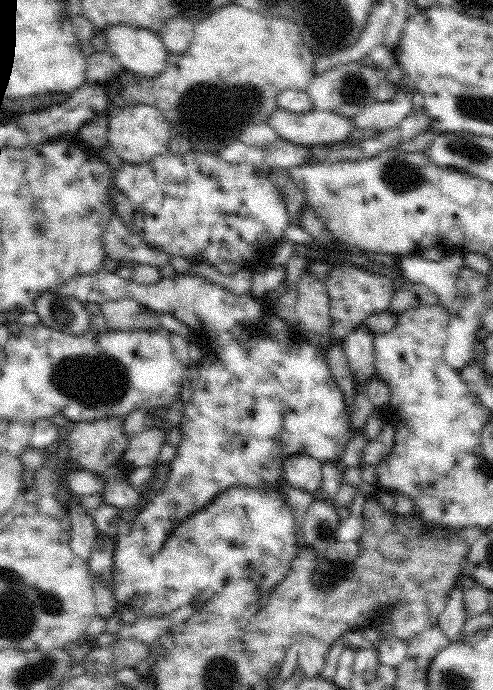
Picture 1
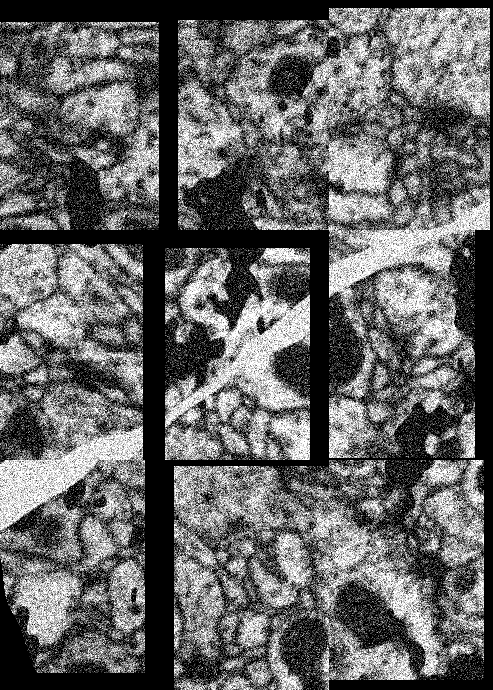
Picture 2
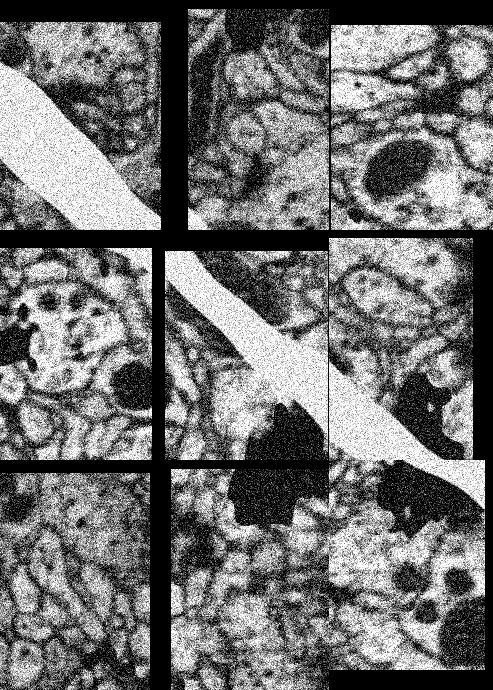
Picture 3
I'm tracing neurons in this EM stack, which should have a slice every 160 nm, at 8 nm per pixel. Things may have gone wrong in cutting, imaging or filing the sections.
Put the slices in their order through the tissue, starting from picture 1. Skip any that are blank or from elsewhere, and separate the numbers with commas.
1, 2, 3

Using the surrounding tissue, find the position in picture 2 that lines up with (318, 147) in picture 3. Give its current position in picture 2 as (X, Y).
(192, 85)

